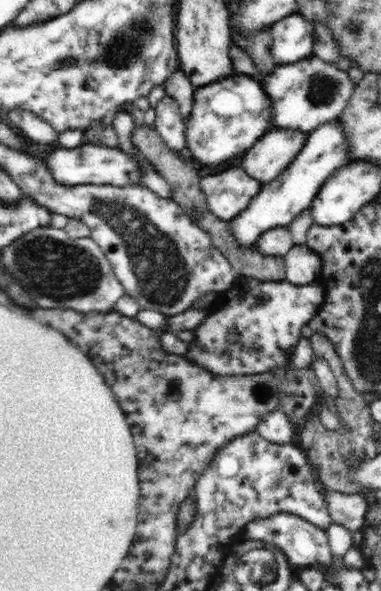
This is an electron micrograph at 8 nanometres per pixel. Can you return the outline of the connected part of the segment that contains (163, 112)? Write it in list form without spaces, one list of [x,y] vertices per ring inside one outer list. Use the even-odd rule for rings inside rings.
[[[164,96],[156,105],[155,130],[170,150],[179,153],[186,146],[185,122],[178,109],[178,103],[170,96]]]

